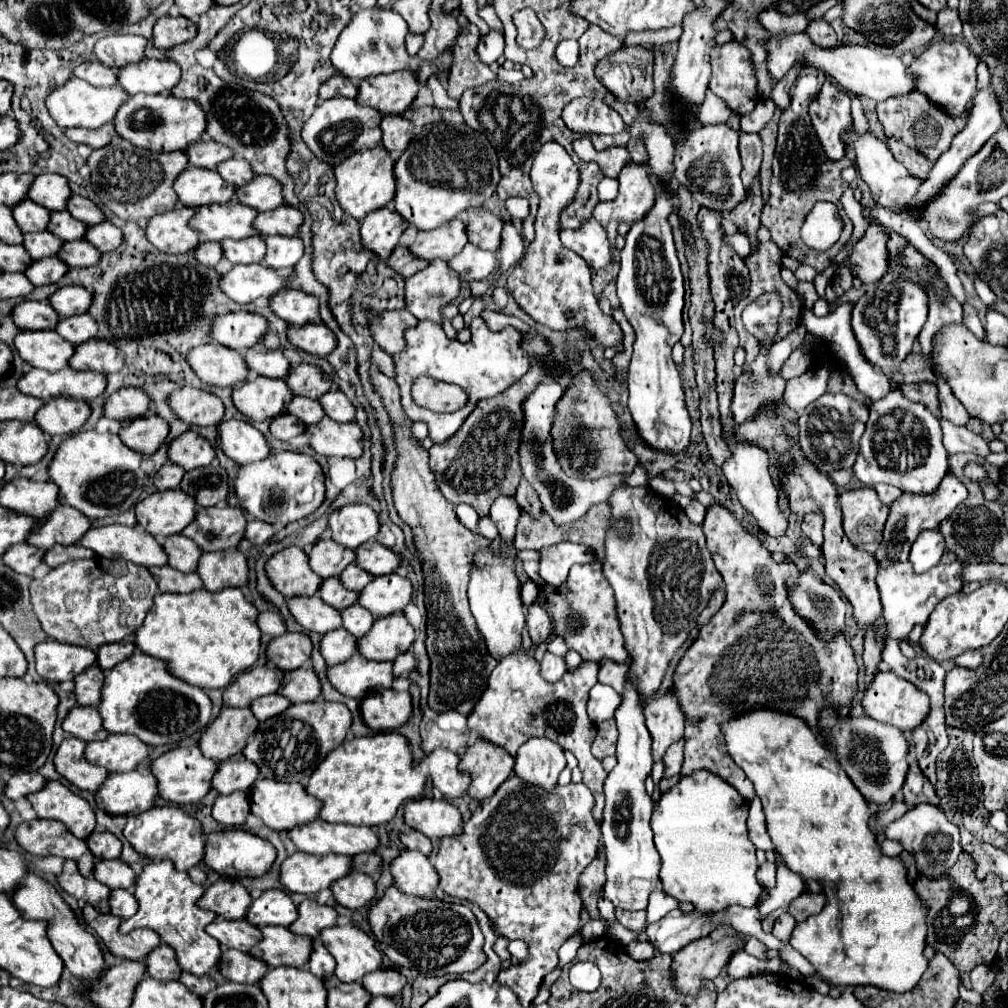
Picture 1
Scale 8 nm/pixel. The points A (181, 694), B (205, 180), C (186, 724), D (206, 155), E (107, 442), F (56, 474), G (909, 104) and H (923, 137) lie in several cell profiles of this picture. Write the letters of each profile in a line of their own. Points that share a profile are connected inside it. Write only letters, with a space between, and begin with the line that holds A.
A C
B
D
E F
G H

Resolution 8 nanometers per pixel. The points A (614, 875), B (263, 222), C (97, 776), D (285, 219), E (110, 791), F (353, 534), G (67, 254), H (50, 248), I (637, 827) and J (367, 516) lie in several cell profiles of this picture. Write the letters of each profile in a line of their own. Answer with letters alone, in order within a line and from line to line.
A I
B D
C
E
F J
G
H

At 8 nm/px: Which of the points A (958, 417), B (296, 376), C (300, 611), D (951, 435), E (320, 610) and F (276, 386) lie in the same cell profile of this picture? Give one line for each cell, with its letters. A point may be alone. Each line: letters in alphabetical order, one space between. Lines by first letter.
A
B
C E
D
F

